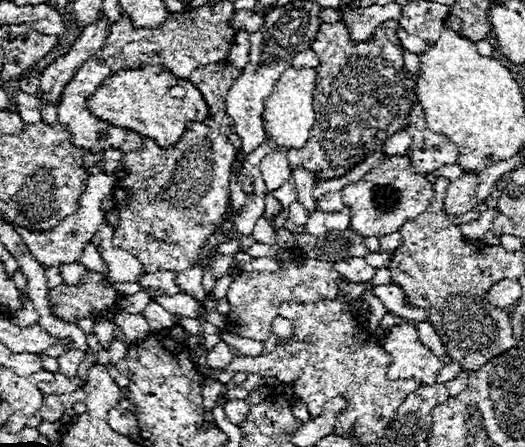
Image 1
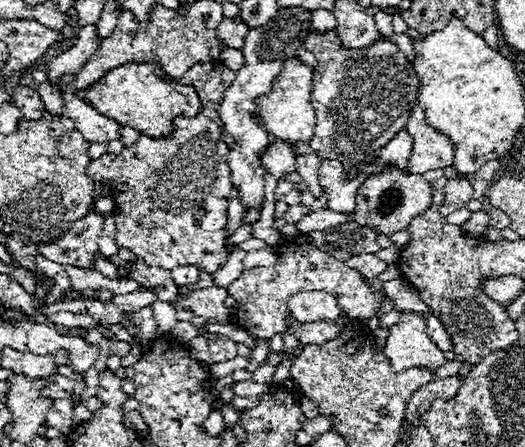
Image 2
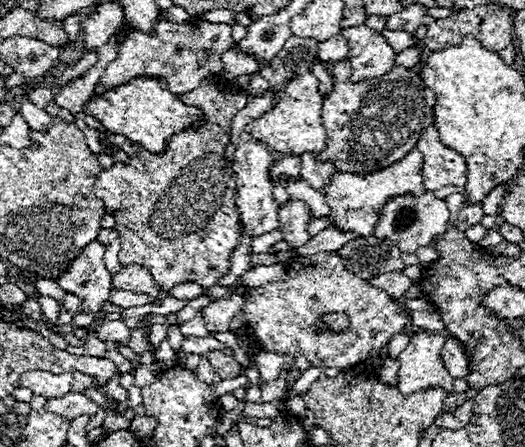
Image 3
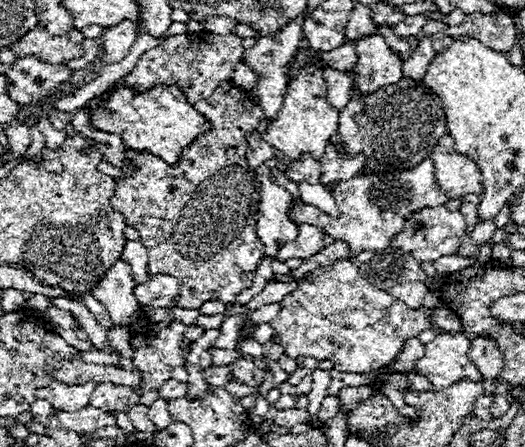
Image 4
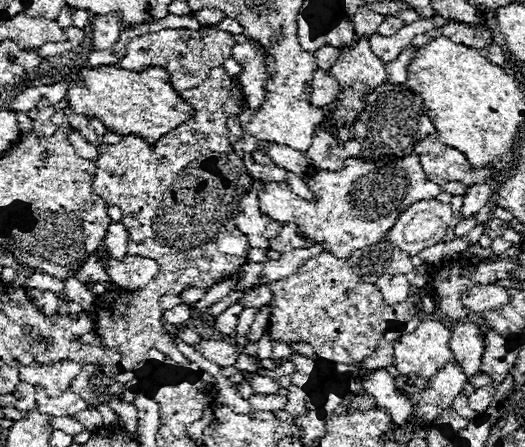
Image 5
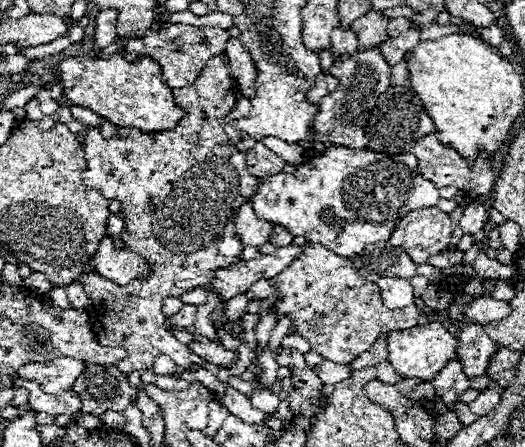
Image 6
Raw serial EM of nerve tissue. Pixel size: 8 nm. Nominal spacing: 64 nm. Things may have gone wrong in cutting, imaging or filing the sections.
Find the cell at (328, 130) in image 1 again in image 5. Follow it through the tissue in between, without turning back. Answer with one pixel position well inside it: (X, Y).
(395, 117)

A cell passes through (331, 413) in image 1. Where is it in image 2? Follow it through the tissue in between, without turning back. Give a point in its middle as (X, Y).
(312, 430)

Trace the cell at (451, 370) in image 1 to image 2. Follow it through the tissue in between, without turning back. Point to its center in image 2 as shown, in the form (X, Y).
(453, 367)

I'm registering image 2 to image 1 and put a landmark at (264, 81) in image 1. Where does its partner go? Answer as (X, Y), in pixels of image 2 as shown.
(260, 81)

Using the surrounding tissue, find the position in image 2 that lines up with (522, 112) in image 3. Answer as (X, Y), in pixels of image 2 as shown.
(508, 94)

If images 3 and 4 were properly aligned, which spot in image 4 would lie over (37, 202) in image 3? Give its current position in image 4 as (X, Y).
(56, 221)

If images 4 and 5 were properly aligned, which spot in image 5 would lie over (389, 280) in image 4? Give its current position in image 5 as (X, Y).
(372, 273)

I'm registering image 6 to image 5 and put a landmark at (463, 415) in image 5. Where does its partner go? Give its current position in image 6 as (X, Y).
(461, 418)

